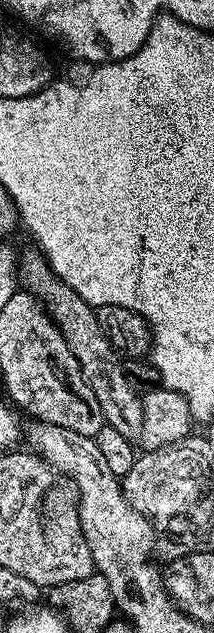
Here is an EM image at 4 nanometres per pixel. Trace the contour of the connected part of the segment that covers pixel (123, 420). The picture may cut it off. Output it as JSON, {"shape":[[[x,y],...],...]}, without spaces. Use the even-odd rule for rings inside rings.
{"shape":[[[33,254],[26,255],[23,259],[21,256],[20,266],[17,268],[21,286],[42,302],[46,312],[60,329],[64,341],[68,341],[68,349],[72,349],[72,357],[76,357],[80,373],[84,373],[84,381],[88,381],[88,389],[92,389],[92,393],[96,393],[96,401],[100,401],[100,413],[105,426],[119,430],[132,441],[137,440],[144,425],[142,395],[132,389],[132,385],[128,385],[128,377],[122,368],[124,360],[108,341],[98,320],[97,310],[83,301],[80,293],[73,291],[59,276],[58,279],[54,276],[57,274],[47,263],[45,255]]]}

